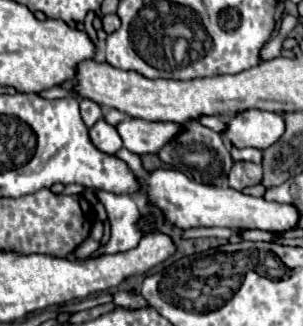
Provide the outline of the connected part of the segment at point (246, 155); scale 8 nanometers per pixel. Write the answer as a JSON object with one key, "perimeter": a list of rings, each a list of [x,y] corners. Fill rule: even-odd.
{"perimeter":[[[232,147],[230,155],[234,161],[252,161],[252,163],[262,163],[262,151],[254,149],[254,147],[246,147],[246,149],[238,149]]]}

